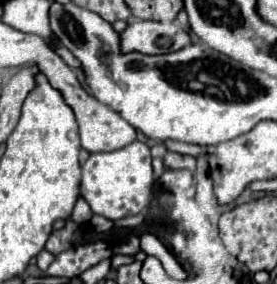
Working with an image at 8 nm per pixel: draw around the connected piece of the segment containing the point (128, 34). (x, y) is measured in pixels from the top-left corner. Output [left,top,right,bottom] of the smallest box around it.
[121,21,191,55]

